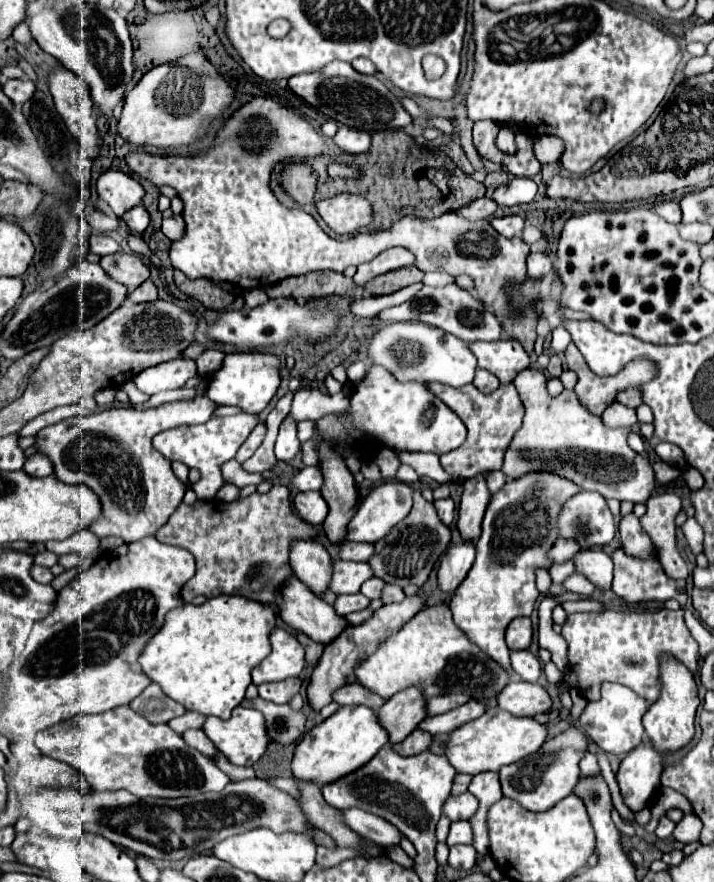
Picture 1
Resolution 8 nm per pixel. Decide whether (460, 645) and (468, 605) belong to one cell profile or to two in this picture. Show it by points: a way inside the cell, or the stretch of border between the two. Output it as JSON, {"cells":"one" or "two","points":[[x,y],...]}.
{"cells":"two","points":[[447,603],[452,611],[456,626],[464,631],[468,640],[472,644],[479,646],[480,650],[484,651],[484,654],[487,654],[508,673]]}

